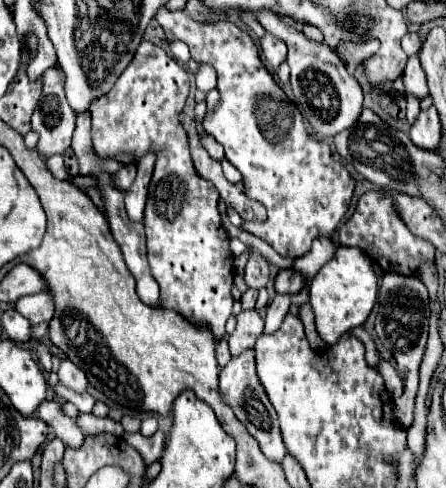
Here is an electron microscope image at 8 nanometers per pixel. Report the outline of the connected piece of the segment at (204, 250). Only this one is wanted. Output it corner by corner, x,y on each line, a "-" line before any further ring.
141,41
111,91
91,103
93,147
101,157
131,153
135,163
147,153
155,153
155,171
143,225
151,275
163,295
161,307
173,309
191,321
207,319
205,327
213,329
215,341
219,341
233,309
233,255
215,209
219,191
195,171
189,139
179,119
187,93
187,71
161,47

